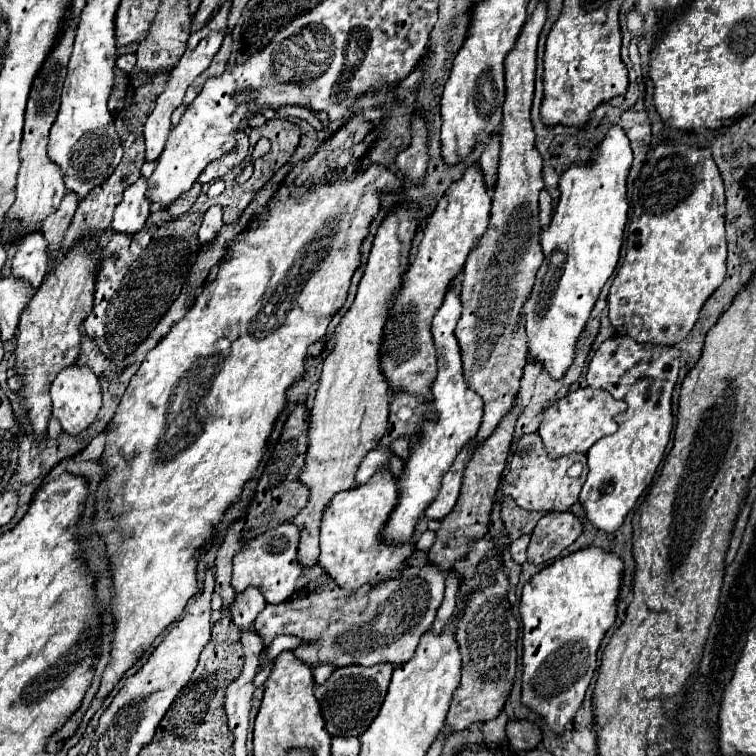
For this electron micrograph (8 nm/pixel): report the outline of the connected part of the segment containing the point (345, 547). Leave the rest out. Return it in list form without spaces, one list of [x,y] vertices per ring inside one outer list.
[[[380,467],[368,483],[350,491],[340,491],[330,499],[320,525],[320,557],[318,563],[324,571],[348,591],[358,589],[364,583],[380,583],[404,569],[404,561],[412,555],[412,543],[406,545],[382,545],[380,529],[386,523],[390,511],[396,505],[396,481],[390,469]]]

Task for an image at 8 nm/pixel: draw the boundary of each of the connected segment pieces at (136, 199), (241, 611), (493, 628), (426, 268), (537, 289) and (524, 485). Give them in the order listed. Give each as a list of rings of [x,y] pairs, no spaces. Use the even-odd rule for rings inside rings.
[[[140,177],[124,191],[122,203],[118,203],[118,209],[114,211],[112,231],[136,233],[144,227],[144,221],[152,205],[150,199],[146,199],[146,187],[148,187],[148,179]]]
[[[246,587],[246,591],[234,595],[234,603],[230,605],[232,621],[240,627],[250,629],[256,615],[264,609],[264,605],[266,605],[266,601],[264,601],[262,593],[254,587]]]
[[[488,559],[484,567],[496,573],[496,583],[474,593],[464,607],[462,619],[458,621],[456,641],[462,655],[462,681],[452,697],[452,705],[446,717],[450,733],[462,731],[470,723],[494,721],[502,711],[514,683],[518,623],[508,603],[508,577],[502,571],[498,559]]]
[[[470,165],[462,173],[462,177],[446,189],[444,197],[430,215],[422,231],[418,253],[404,275],[402,289],[386,321],[380,365],[382,373],[388,377],[390,387],[404,389],[414,395],[424,395],[426,399],[432,397],[430,385],[432,379],[436,377],[436,357],[434,357],[430,321],[438,311],[438,307],[442,305],[450,279],[462,273],[462,267],[466,263],[472,245],[486,231],[488,213],[490,213],[490,197],[486,193],[482,169],[478,165]]]
[[[614,125],[608,129],[604,139],[590,153],[590,159],[584,163],[572,163],[558,179],[558,203],[552,213],[552,221],[546,229],[540,231],[540,245],[544,253],[544,263],[536,275],[534,289],[530,299],[524,305],[526,315],[526,335],[528,335],[528,351],[536,361],[542,361],[548,373],[554,379],[560,379],[574,359],[576,341],[590,317],[590,311],[600,295],[600,289],[610,279],[616,269],[622,233],[628,221],[628,199],[626,199],[626,179],[632,165],[632,147],[622,131],[622,127]]]
[[[528,433],[516,443],[516,451],[508,463],[508,471],[502,477],[502,493],[510,495],[518,507],[528,509],[528,511],[568,511],[576,501],[582,483],[586,481],[588,471],[582,469],[578,477],[570,475],[570,467],[574,463],[580,463],[586,467],[586,455],[574,453],[574,455],[564,455],[562,459],[550,459],[546,455],[546,449],[542,447],[542,439],[538,433]]]

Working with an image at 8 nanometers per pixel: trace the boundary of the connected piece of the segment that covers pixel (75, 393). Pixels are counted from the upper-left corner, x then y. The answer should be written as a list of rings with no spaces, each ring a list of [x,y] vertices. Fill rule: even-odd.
[[[74,363],[74,367],[66,367],[62,369],[62,373],[58,373],[58,377],[50,387],[50,397],[52,397],[52,417],[56,417],[62,429],[70,435],[78,435],[80,431],[84,431],[94,421],[102,405],[98,377],[88,365],[80,365],[80,363]]]

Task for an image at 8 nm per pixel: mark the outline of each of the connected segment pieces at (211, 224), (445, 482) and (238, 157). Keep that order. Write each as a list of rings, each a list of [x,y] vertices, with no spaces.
[[[212,205],[206,215],[204,215],[204,221],[202,221],[202,227],[198,231],[198,239],[200,239],[200,245],[206,245],[206,243],[212,243],[218,235],[218,231],[222,229],[222,207],[220,205]]]
[[[462,449],[456,455],[450,471],[442,479],[438,499],[434,499],[434,503],[424,513],[428,519],[444,519],[452,511],[452,507],[454,507],[454,503],[458,499],[458,493],[460,493],[460,483],[462,483],[462,475],[464,475],[462,471],[466,467],[468,455],[470,455],[470,449]]]
[[[240,131],[240,139],[236,141],[234,151],[218,157],[218,159],[212,161],[212,163],[208,163],[206,169],[202,171],[202,175],[198,177],[198,181],[200,181],[200,183],[208,183],[208,181],[212,181],[212,179],[222,177],[222,175],[228,173],[230,169],[238,167],[238,165],[248,157],[248,145],[250,145],[250,143],[248,143],[248,135],[246,135],[244,131]]]

